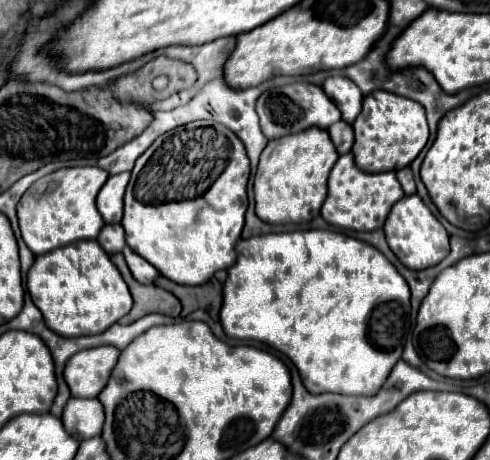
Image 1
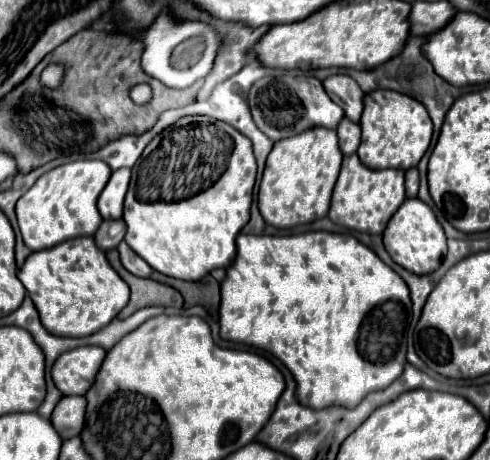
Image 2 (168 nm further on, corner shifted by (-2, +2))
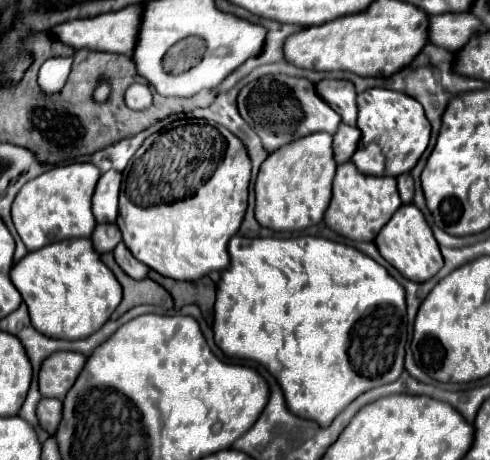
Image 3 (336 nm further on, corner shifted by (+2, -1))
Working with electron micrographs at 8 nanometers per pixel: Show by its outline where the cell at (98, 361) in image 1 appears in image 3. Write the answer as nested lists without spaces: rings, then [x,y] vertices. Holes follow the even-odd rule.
[[[58,351],[44,359],[38,373],[38,389],[44,397],[62,399],[82,371],[86,357],[72,351]]]

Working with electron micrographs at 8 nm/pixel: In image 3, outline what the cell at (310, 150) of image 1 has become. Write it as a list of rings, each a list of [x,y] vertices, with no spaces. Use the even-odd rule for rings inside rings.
[[[312,133],[296,139],[268,155],[256,179],[256,221],[272,231],[306,229],[322,221],[332,195],[336,161],[332,155],[332,135]]]

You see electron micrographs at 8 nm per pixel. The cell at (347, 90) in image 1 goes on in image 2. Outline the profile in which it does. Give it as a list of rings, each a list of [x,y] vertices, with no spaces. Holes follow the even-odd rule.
[[[346,74],[328,76],[324,80],[324,90],[328,92],[328,96],[332,96],[332,100],[336,100],[344,108],[344,116],[348,120],[352,120],[352,122],[360,120],[364,92],[360,90],[360,86],[356,84],[354,78],[350,78]]]

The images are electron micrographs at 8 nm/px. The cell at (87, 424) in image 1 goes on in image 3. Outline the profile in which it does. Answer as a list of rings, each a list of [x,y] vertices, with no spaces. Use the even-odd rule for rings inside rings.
[[[42,397],[42,399],[38,401],[36,415],[38,415],[40,427],[42,427],[44,431],[48,431],[50,435],[54,435],[58,423],[60,423],[60,417],[62,417],[62,401],[60,401],[60,399]]]

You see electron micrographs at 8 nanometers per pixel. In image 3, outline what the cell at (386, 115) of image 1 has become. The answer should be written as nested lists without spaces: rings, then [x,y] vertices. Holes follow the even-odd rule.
[[[368,89],[358,95],[358,129],[362,131],[362,139],[358,143],[356,153],[352,155],[352,163],[356,163],[356,167],[366,175],[398,177],[402,173],[412,171],[412,167],[418,163],[420,155],[428,147],[428,139],[430,139],[430,123],[424,115],[422,105],[410,95],[390,89]]]

